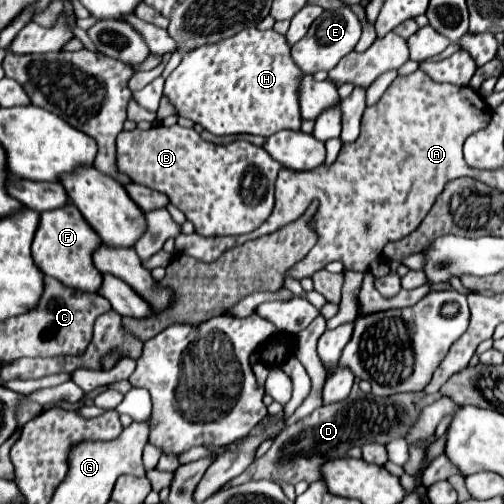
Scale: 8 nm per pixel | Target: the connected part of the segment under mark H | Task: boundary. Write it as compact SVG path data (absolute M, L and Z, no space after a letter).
M255 27L243 29L231 39L221 39L219 43L203 45L195 51L183 53L181 63L165 79L165 97L175 107L177 117L187 117L199 123L213 135L261 135L269 137L277 131L301 129L299 115L299 87L303 73L289 55L289 45L283 35L275 31L259 31Z

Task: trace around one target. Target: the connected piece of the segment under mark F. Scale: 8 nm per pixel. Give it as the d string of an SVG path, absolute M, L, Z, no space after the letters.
M67 203L67 207L41 213L39 227L33 239L33 247L31 247L31 255L43 275L55 277L67 287L95 293L101 283L101 273L95 269L91 261L91 253L95 251L95 247L99 247L99 241L101 241L99 235L89 227L89 223L73 207L73 203Z

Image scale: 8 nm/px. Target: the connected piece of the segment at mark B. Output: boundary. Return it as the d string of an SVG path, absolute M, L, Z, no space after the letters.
M153 125L149 131L121 131L117 137L117 167L131 181L167 195L169 201L185 215L185 219L195 225L195 233L203 237L243 235L257 229L271 215L275 179L281 169L281 165L261 147L247 141L213 145L203 141L195 129L185 129L181 125Z

